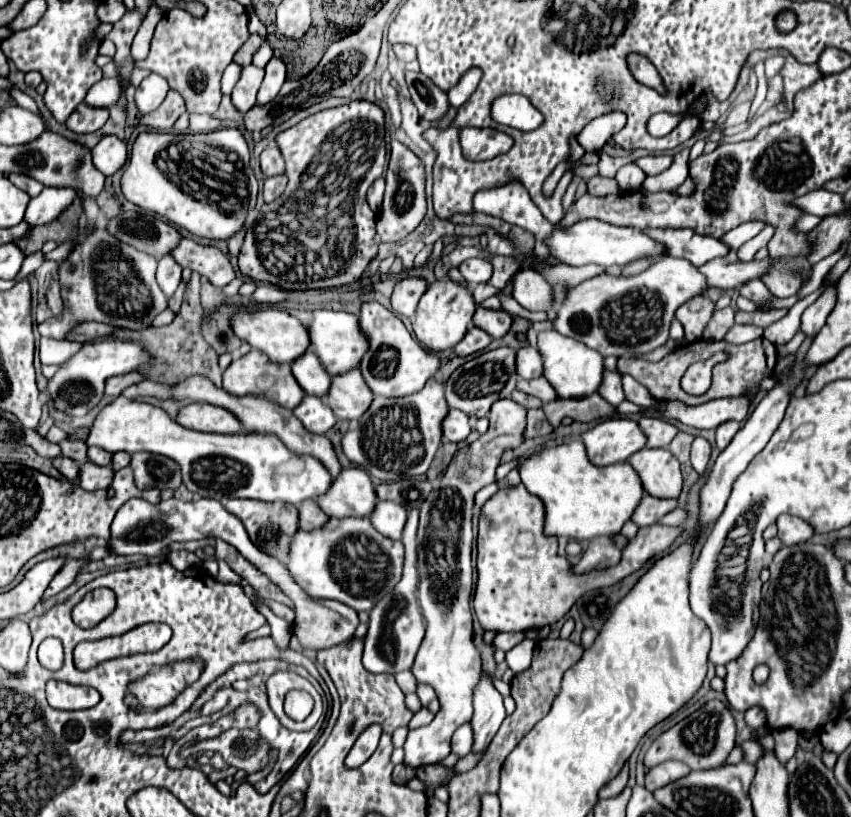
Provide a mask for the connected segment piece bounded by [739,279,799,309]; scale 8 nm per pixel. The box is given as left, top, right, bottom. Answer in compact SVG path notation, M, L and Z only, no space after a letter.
M753 279L751 283L745 283L741 289L739 289L739 295L755 301L757 305L765 307L765 309L781 309L781 307L793 307L793 303L797 303L799 299L796 295L787 297L787 299L777 299L769 293L769 289L759 281L759 279Z

